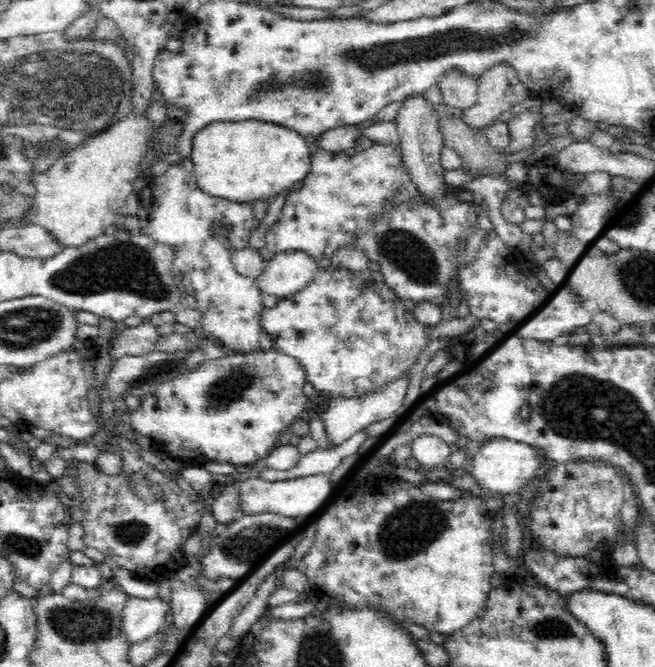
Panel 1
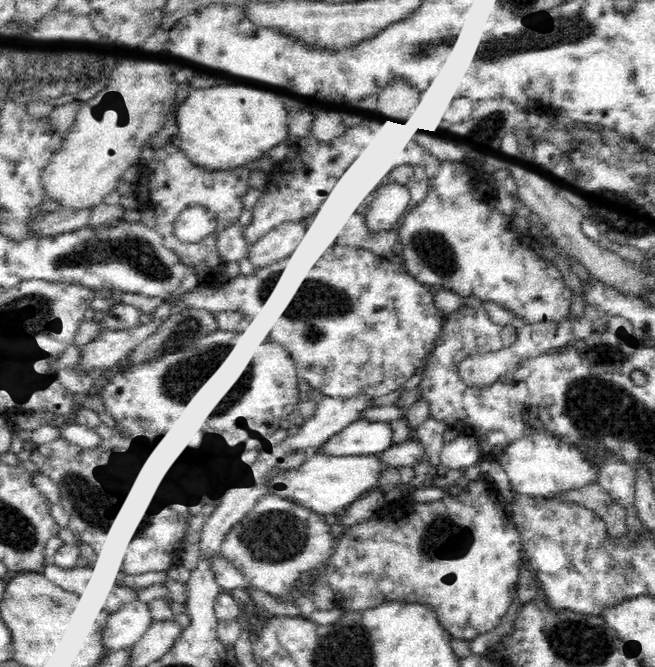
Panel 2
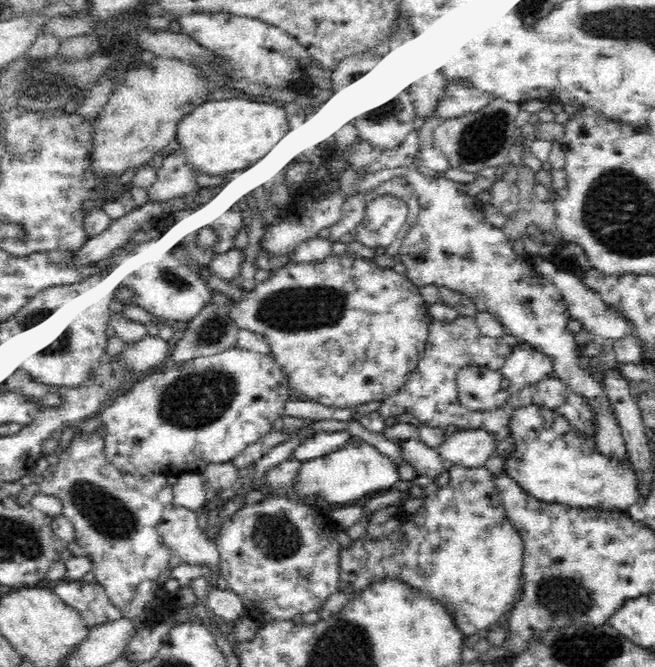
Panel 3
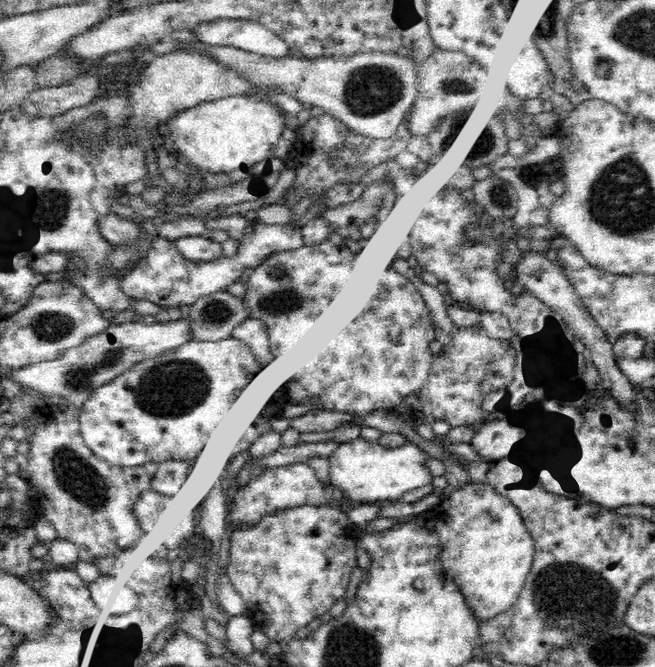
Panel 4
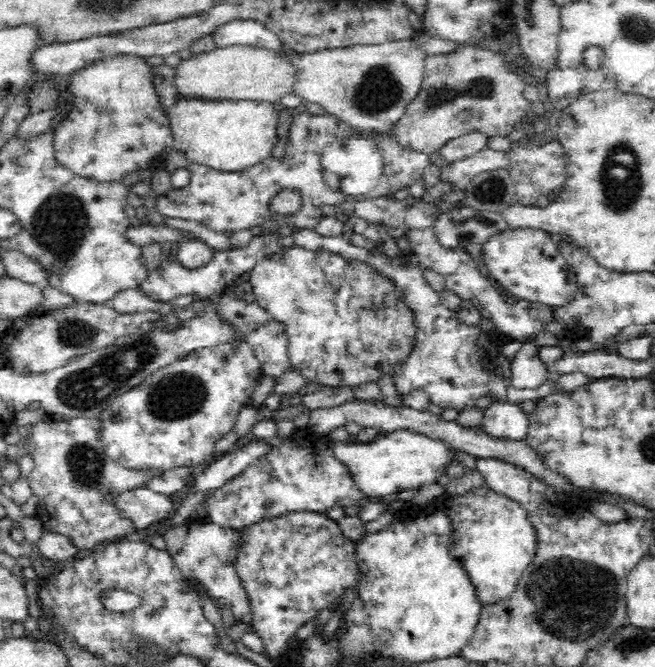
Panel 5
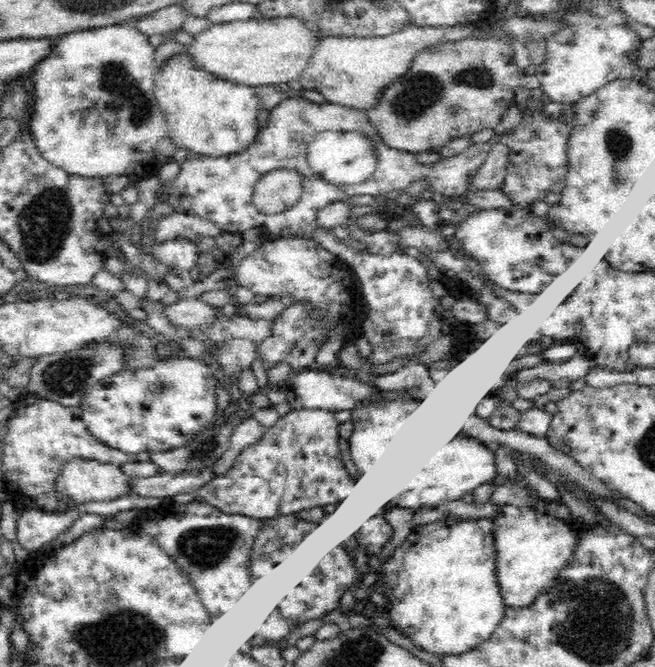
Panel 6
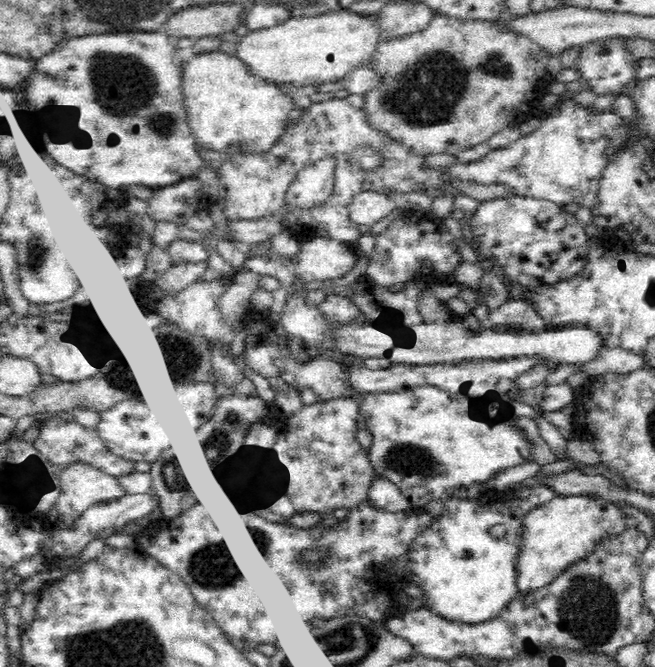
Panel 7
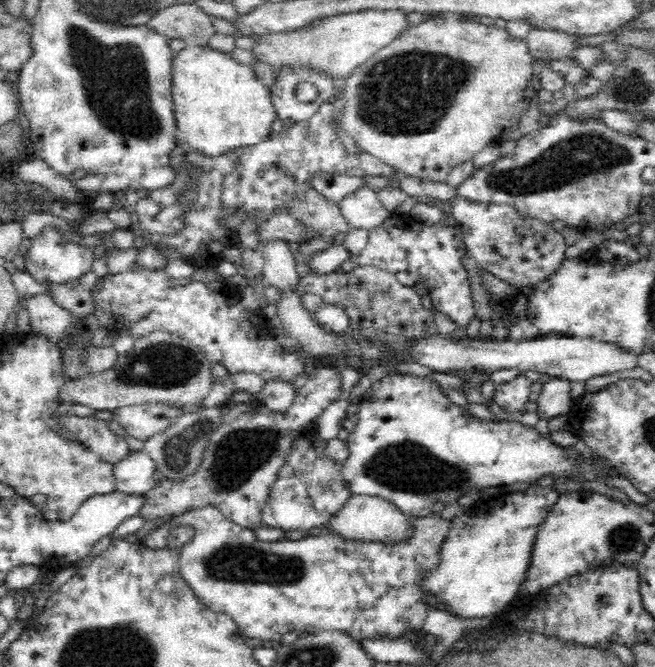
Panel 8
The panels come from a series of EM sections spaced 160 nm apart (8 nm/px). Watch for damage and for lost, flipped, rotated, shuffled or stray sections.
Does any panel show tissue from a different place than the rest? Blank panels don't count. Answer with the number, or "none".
none

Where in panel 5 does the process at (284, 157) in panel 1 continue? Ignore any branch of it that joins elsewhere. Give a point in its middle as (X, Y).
(222, 136)

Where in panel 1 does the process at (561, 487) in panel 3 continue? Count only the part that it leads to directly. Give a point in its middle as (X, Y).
(503, 466)

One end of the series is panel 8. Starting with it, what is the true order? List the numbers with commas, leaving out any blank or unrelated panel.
8, 7, 6, 5, 4, 3, 2, 1

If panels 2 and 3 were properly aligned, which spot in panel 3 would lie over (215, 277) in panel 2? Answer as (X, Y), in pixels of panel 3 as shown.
(224, 295)

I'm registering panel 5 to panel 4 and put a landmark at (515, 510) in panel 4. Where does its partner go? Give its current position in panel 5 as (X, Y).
(507, 504)

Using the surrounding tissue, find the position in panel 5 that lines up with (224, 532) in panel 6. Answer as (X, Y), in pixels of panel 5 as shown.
(234, 541)

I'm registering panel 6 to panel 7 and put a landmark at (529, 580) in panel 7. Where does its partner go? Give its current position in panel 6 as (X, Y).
(532, 597)

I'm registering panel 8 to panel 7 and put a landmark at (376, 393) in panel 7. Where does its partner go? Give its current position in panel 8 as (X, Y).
(363, 401)

